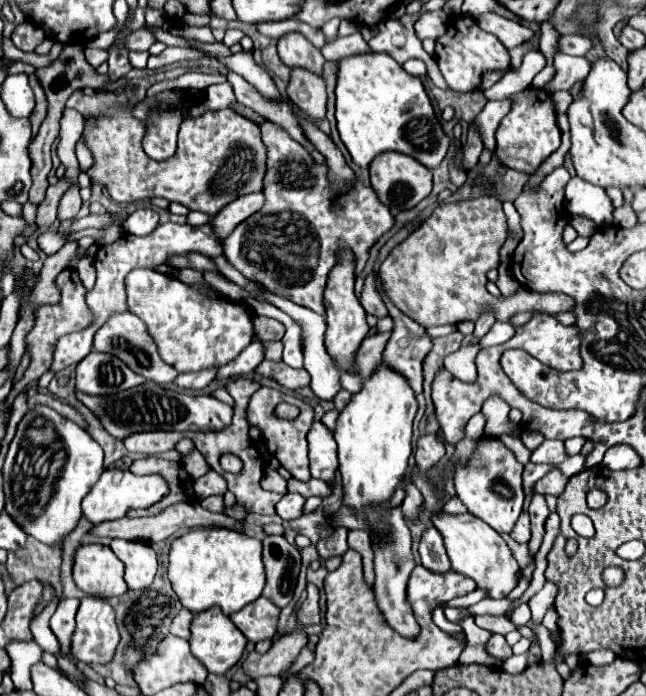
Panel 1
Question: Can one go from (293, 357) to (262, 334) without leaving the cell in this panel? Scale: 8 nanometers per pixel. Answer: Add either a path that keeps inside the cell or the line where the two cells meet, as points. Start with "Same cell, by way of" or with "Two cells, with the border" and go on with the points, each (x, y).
Two cells, with the border (255, 313), (263, 314), (267, 317), (279, 320), (285, 326), (285, 334), (281, 341)

